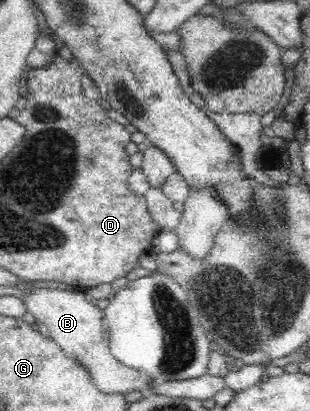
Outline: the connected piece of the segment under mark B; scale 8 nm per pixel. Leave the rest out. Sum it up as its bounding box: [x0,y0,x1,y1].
[19,286,152,395]

